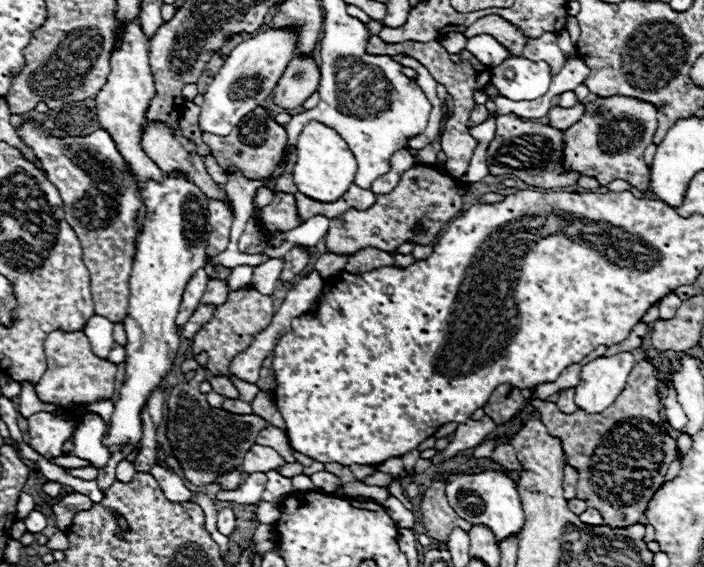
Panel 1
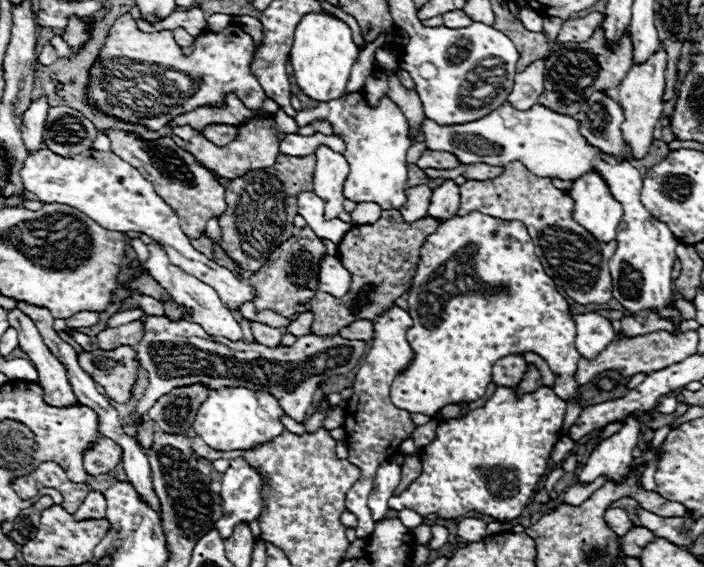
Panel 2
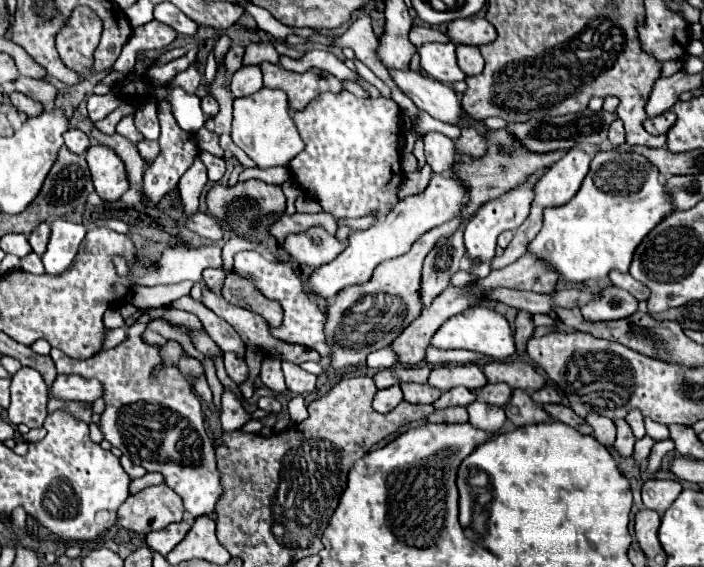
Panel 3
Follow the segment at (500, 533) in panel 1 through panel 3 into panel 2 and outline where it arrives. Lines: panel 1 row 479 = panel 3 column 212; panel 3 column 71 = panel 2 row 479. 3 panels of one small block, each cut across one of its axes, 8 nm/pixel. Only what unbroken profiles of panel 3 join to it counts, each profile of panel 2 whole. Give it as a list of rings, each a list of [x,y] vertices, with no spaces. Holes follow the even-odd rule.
[[[392,304],[392,308],[388,308],[384,316],[380,316],[380,320],[374,320],[372,326],[374,326],[372,346],[366,352],[360,370],[356,372],[356,380],[352,384],[354,394],[348,400],[350,408],[344,410],[348,460],[356,468],[360,468],[360,480],[356,480],[356,484],[350,488],[346,496],[346,508],[354,512],[358,518],[358,528],[356,528],[358,538],[366,538],[374,530],[374,520],[366,504],[372,492],[372,482],[374,482],[378,464],[388,460],[388,456],[392,456],[392,446],[398,446],[414,430],[410,412],[400,410],[390,402],[390,384],[394,376],[400,370],[404,370],[406,364],[412,360],[412,348],[406,342],[406,330],[412,326],[412,318],[404,308]],[[356,406],[366,406],[366,408],[356,408]]]

